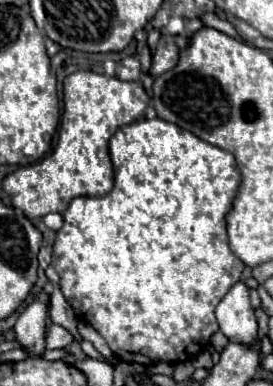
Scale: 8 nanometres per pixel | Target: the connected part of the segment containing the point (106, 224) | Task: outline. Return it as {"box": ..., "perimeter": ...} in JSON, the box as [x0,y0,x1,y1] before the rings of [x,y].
{"box":[52,119,244,365],"perimeter":[[[142,119],[134,121],[130,125],[120,127],[112,139],[110,139],[110,159],[114,165],[114,187],[108,195],[104,197],[76,197],[64,211],[64,225],[56,233],[54,241],[54,263],[52,267],[60,275],[60,291],[64,293],[66,301],[74,309],[74,313],[90,323],[110,345],[112,353],[126,361],[126,363],[140,363],[140,365],[150,365],[152,361],[168,361],[168,363],[178,363],[184,361],[190,355],[198,355],[202,347],[208,345],[210,337],[218,331],[216,315],[214,309],[220,303],[220,299],[228,293],[228,289],[240,281],[244,263],[230,251],[228,247],[228,235],[226,235],[226,213],[230,211],[232,199],[238,193],[240,185],[240,171],[236,167],[234,155],[210,145],[196,135],[180,129],[174,123],[168,123],[164,119]]]}

